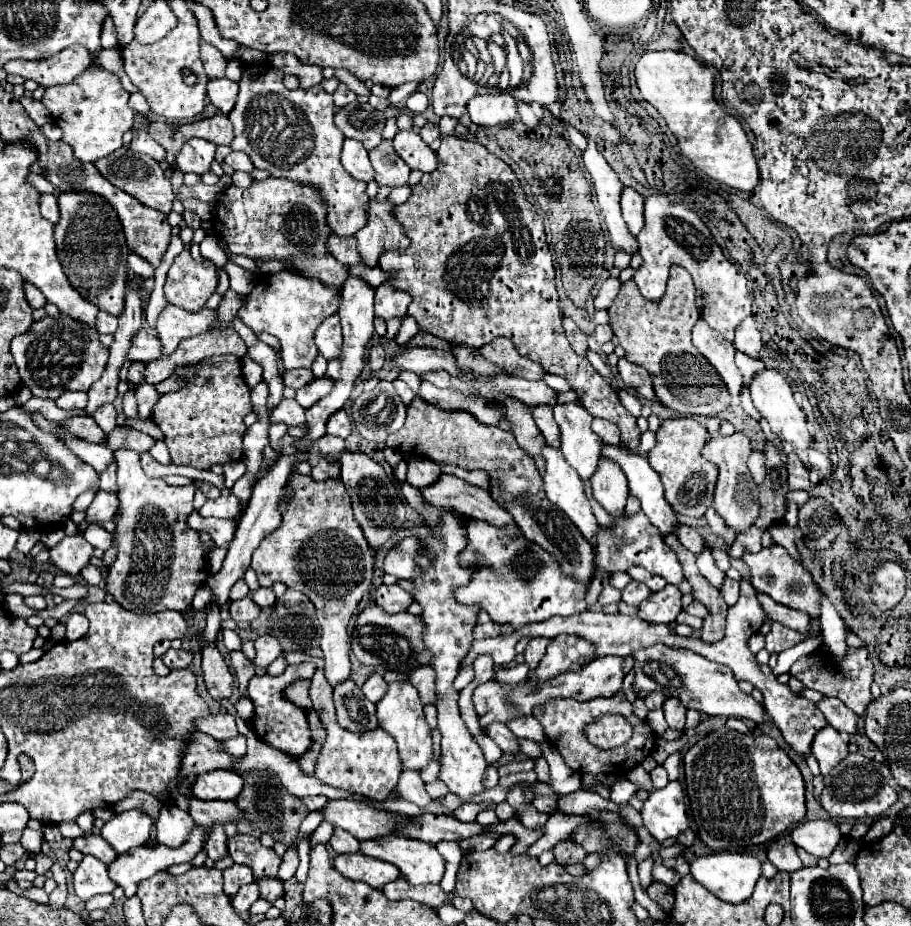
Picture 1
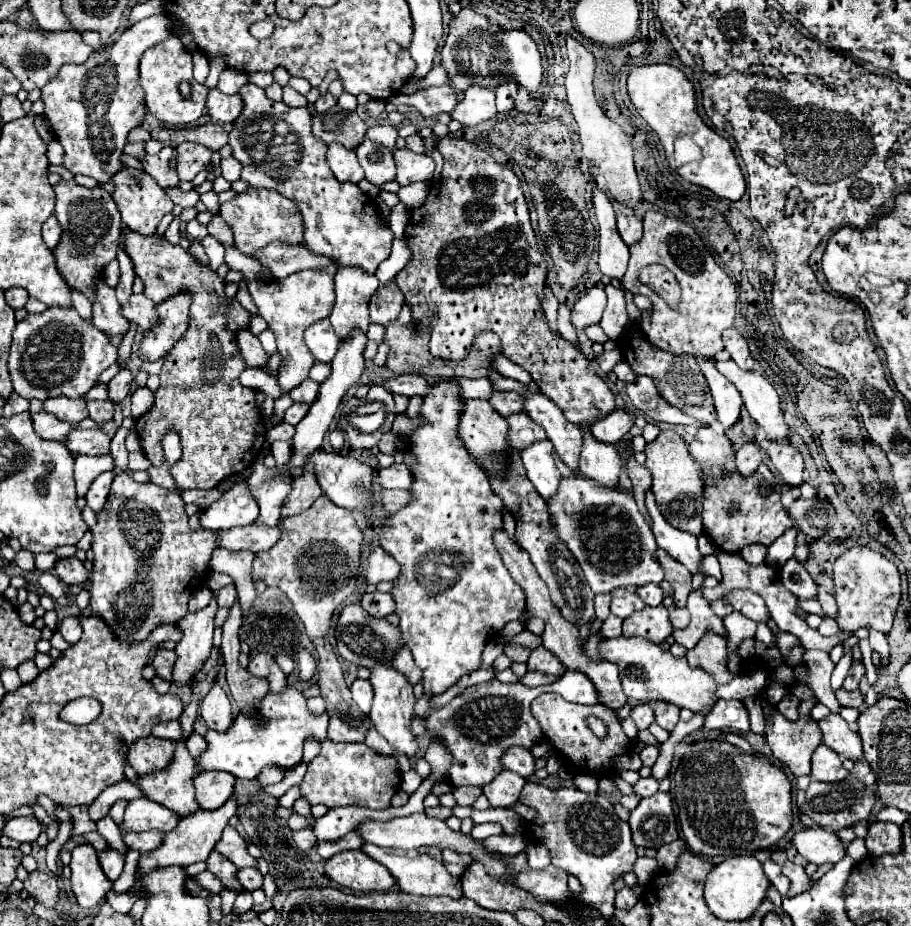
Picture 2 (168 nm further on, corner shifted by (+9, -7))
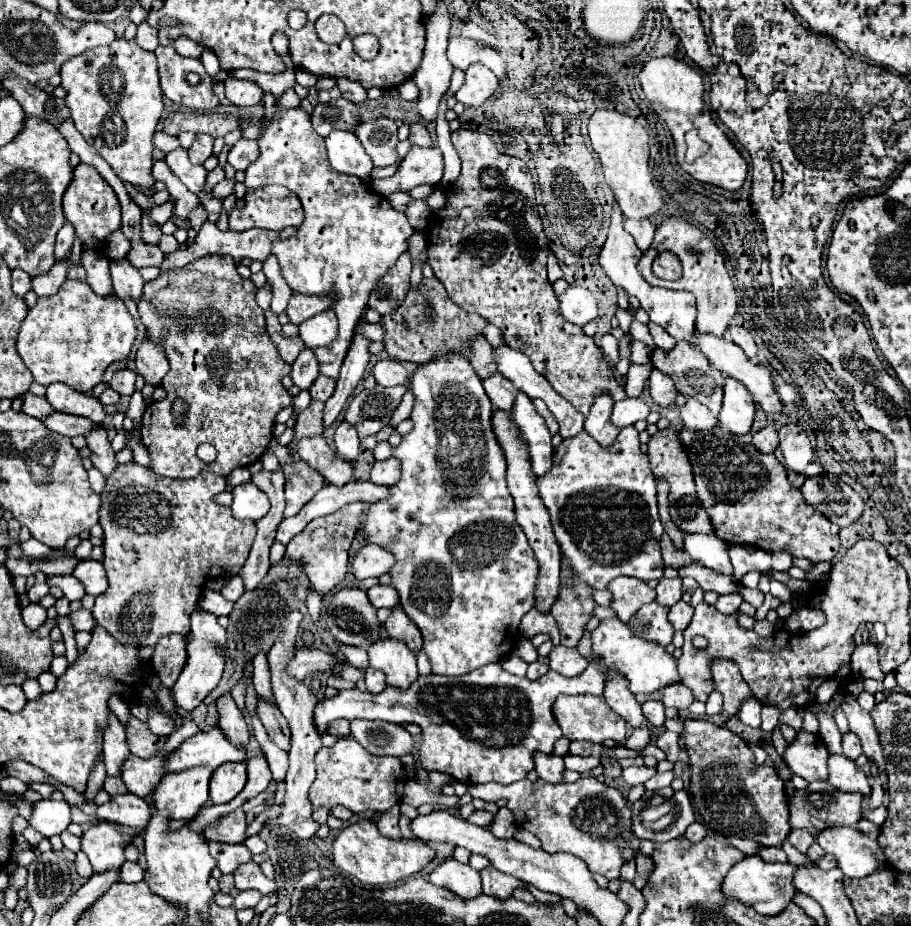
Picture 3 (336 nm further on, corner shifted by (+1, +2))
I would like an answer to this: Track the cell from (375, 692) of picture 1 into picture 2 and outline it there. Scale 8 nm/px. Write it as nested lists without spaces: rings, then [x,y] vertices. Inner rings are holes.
[[[358,678],[358,680],[354,680],[350,690],[352,690],[352,698],[358,704],[358,708],[368,714],[370,706],[372,706],[372,684],[370,684],[370,680]]]

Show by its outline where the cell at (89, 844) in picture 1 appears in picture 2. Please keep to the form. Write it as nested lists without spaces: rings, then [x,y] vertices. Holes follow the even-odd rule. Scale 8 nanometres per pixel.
[[[112,848],[102,850],[102,852],[98,852],[98,862],[100,862],[104,874],[114,882],[122,874],[122,868],[126,862],[126,852],[118,852]]]

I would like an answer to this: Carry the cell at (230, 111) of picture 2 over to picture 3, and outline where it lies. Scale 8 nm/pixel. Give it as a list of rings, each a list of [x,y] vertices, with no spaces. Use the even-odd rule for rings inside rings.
[[[230,77],[224,81],[224,87],[226,87],[226,97],[238,107],[252,107],[262,101],[262,91],[252,81]]]

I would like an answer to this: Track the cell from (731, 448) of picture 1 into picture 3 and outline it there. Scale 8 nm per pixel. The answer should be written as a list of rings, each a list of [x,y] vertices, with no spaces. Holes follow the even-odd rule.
[[[686,399],[684,407],[680,407],[680,417],[684,421],[684,427],[692,431],[712,429],[718,425],[718,419],[696,399]]]

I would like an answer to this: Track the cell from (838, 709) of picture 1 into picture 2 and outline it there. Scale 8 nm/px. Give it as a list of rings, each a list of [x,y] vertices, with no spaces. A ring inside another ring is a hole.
[[[828,714],[824,720],[818,722],[820,730],[824,734],[824,744],[838,752],[844,758],[854,758],[862,760],[862,746],[860,746],[860,736],[850,730],[848,722],[840,714]]]

